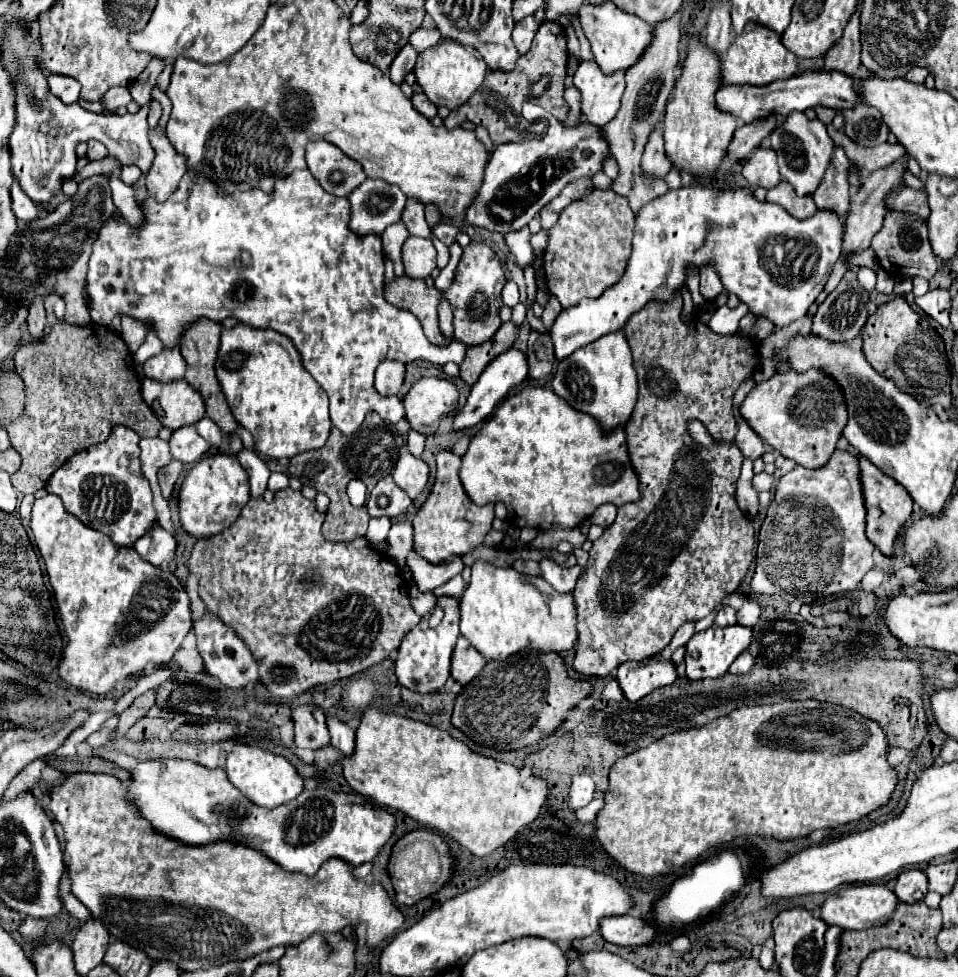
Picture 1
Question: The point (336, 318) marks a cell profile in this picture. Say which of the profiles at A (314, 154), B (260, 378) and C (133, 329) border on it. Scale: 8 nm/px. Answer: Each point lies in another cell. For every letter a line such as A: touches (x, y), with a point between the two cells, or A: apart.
A: touches (323, 187)
B: touches (302, 362)
C: touches (141, 320)

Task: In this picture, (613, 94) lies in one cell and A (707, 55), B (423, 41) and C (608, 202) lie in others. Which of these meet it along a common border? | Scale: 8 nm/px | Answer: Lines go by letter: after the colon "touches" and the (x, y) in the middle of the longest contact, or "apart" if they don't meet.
A: apart
B: apart
C: apart

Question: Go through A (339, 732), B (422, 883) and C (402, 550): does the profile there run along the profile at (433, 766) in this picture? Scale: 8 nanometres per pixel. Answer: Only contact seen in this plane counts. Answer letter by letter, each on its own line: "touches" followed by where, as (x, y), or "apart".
A: touches (354, 745)
B: touches (433, 831)
C: apart

